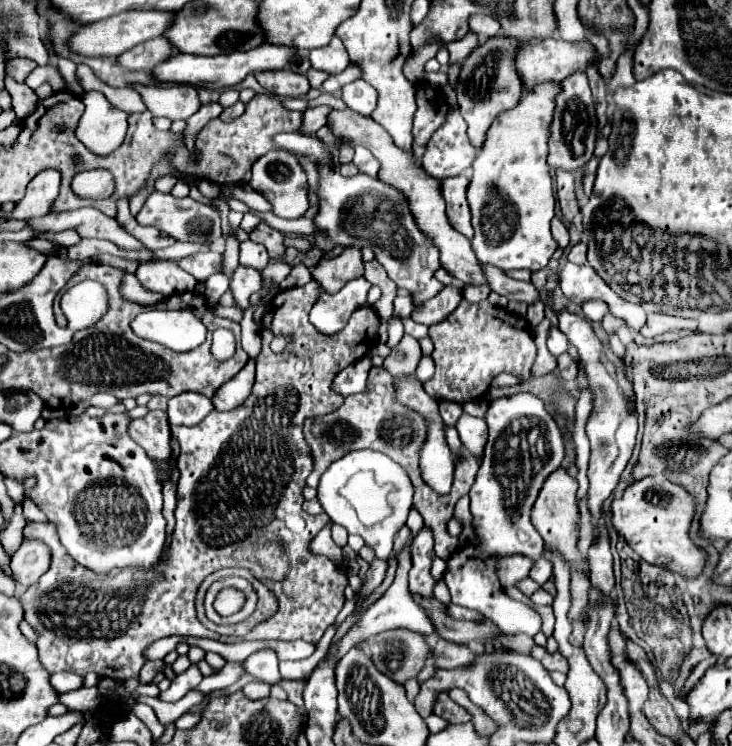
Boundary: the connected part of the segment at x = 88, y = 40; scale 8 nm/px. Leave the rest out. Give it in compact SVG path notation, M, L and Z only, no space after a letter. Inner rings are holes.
M126 11L122 15L114 15L104 21L90 23L82 27L72 39L70 39L70 49L86 55L86 57L118 57L124 51L136 47L138 43L144 43L148 39L160 37L166 33L166 27L174 23L174 13L164 13L164 11Z

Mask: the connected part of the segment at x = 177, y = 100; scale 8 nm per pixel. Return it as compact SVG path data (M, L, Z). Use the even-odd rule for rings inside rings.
M132 85L142 95L146 109L154 117L168 117L170 121L184 121L200 109L198 93L192 85Z

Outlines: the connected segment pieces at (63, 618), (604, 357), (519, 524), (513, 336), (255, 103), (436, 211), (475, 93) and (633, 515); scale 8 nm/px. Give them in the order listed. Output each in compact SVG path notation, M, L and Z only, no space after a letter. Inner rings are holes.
M314 281L302 287L292 287L280 291L264 311L262 317L262 353L256 359L256 383L250 397L236 409L228 413L212 411L202 423L194 427L171 426L171 431L180 441L178 457L178 505L176 505L176 527L172 531L172 541L166 557L152 567L152 571L108 571L106 575L94 575L94 571L74 563L68 551L62 547L54 523L34 523L24 527L24 539L38 539L50 547L50 569L36 583L34 603L22 603L24 619L38 633L38 657L48 673L72 671L86 675L88 671L98 673L98 677L112 677L116 681L126 681L140 673L146 663L144 649L170 635L196 635L208 637L222 643L238 643L244 639L304 639L308 643L318 643L326 627L336 621L336 615L344 607L344 587L348 577L340 573L340 567L322 555L310 553L310 541L316 533L330 521L326 515L308 515L302 511L302 489L306 477L312 471L312 455L302 435L304 417L324 415L336 411L342 405L342 395L332 391L334 377L350 363L362 359L368 353L368 343L376 343L380 319L372 307L360 307L352 313L348 325L334 333L322 335L310 321L308 313L314 305L318 287ZM276 335L286 335L290 343L282 353L272 353L270 341ZM290 515L304 517L304 531L294 533L288 529L286 519ZM224 567L250 569L252 575L262 581L278 599L278 611L256 625L244 637L216 635L206 629L194 609L196 591L206 575Z
M566 309L560 311L562 319L562 333L568 337L568 341L578 349L580 353L580 363L586 369L590 389L594 393L594 409L590 413L590 419L586 423L586 433L590 439L590 467L588 467L588 477L590 477L590 489L588 489L588 507L592 511L594 523L600 517L600 507L602 503L612 495L614 487L618 485L620 473L624 471L632 449L636 441L636 431L638 431L638 421L636 413L628 411L628 399L634 397L632 383L624 375L624 363L604 347L604 341L598 339L586 319L580 315L574 315Z
M532 393L494 399L490 403L486 423L490 435L476 481L470 489L474 537L466 541L460 551L452 553L448 569L444 571L444 581L450 589L452 603L476 609L504 635L526 633L534 637L540 631L540 615L502 591L496 565L500 559L510 555L524 555L530 559L540 559L544 555L544 541L530 523L530 511L544 481L566 457L564 439L558 423L546 411L544 401Z
M460 301L444 321L430 325L436 373L424 383L424 389L430 397L462 405L488 393L488 387L498 373L516 373L518 377L528 379L536 359L536 345L528 331L526 319L502 307L494 307L488 301Z
M266 93L258 94L246 104L246 111L238 119L230 123L224 123L222 119L212 119L198 133L194 151L186 149L180 143L176 147L178 153L174 155L174 167L180 173L190 171L190 175L200 175L204 179L216 177L214 183L246 185L250 181L252 163L264 153L268 153L270 149L276 149L276 145L272 143L272 135L282 131L296 131L300 125L302 125L300 111L288 111L288 119L286 119L286 111L282 109L280 101L275 96Z
M332 109L328 113L328 121L326 125L330 127L332 135L338 137L338 139L344 139L344 145L340 149L340 161L350 161L352 159L352 149L356 145L362 145L366 147L380 163L382 163L382 169L378 173L378 179L396 187L398 191L404 193L404 197L408 199L410 203L410 211L418 223L418 227L434 241L434 245L440 249L440 259L442 259L442 267L446 267L456 279L460 279L462 283L468 283L468 285L484 285L488 283L486 281L486 275L484 275L484 267L478 263L474 251L472 251L472 245L466 237L462 237L458 231L454 231L454 227L450 227L448 223L448 217L446 217L446 203L442 199L442 193L440 193L440 181L426 175L426 171L416 163L416 159L412 157L410 151L402 151L400 147L396 147L392 141L390 141L390 135L386 131L382 131L382 127L372 119L372 117L364 117L364 115L358 115L350 109Z
M496 35L484 39L462 63L460 77L458 77L458 105L460 113L468 125L468 139L474 147L480 147L486 139L486 131L492 125L492 121L498 117L498 113L512 109L514 103L520 101L520 95L524 91L524 83L518 75L518 69L514 67L516 51L522 51L524 43L520 39L510 39L506 35Z
M654 477L634 481L622 497L612 501L612 525L626 537L628 545L650 565L666 567L686 579L702 575L706 565L706 551L694 545L688 535L694 515L696 499L684 487L670 481L656 481Z

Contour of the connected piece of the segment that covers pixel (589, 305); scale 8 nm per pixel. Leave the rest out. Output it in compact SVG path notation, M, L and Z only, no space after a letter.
M586 301L582 305L582 309L590 321L602 321L602 317L608 313L606 303L602 303L602 301Z

